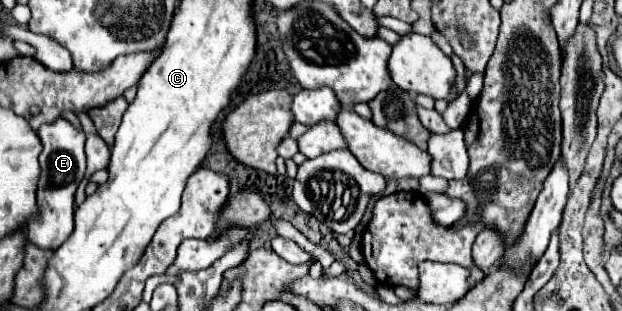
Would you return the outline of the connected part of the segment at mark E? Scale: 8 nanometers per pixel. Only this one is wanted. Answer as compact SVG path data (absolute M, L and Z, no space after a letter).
M58 119L56 123L40 125L38 137L42 141L44 151L40 153L40 179L38 179L38 217L28 223L28 239L42 249L58 249L74 229L74 193L78 183L84 177L86 155L84 155L84 133L78 131L66 119Z

